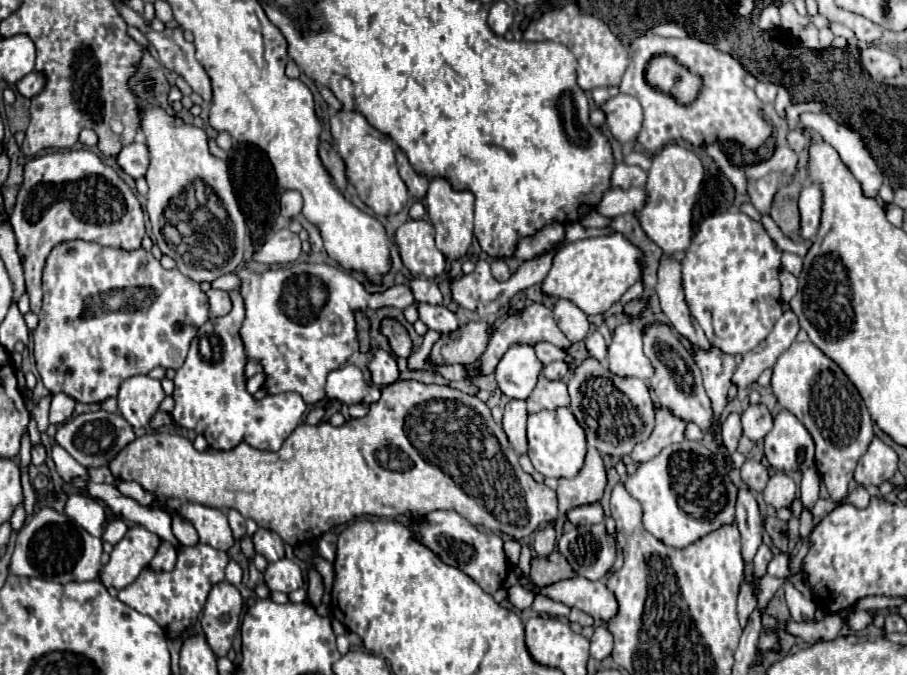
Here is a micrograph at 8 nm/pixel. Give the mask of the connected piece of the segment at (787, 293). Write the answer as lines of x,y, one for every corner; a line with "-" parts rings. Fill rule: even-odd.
780,272
780,296
782,296
782,300
784,302
788,302
794,294
796,294
796,290
798,290
798,280
790,274
790,272

